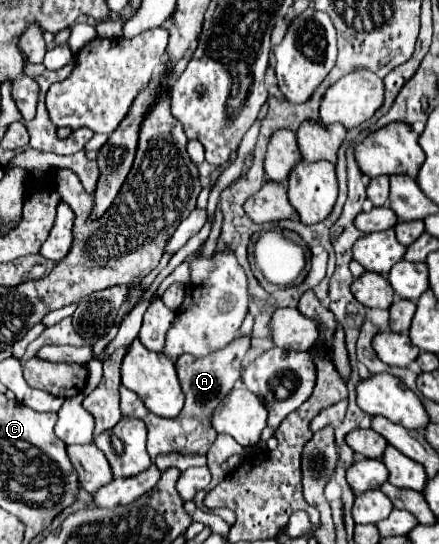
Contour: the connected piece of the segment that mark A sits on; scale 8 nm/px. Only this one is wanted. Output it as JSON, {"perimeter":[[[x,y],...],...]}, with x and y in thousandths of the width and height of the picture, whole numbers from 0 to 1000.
{"perimeter":[[[540,619],[517,638],[490,649],[476,649],[472,656],[435,656],[435,653],[408,656],[399,675],[403,675],[412,715],[421,722],[421,744],[417,744],[417,756],[394,770],[362,767],[330,752],[312,722],[303,722],[276,706],[271,721],[278,765],[330,774],[337,789],[335,829],[344,844],[358,840],[362,833],[390,833],[390,829],[449,833],[449,836],[472,833],[472,825],[494,803],[490,789],[481,789],[481,759],[490,744],[499,744],[513,722],[526,719],[535,700],[549,693],[549,664],[563,645],[567,645],[567,619]]]}

